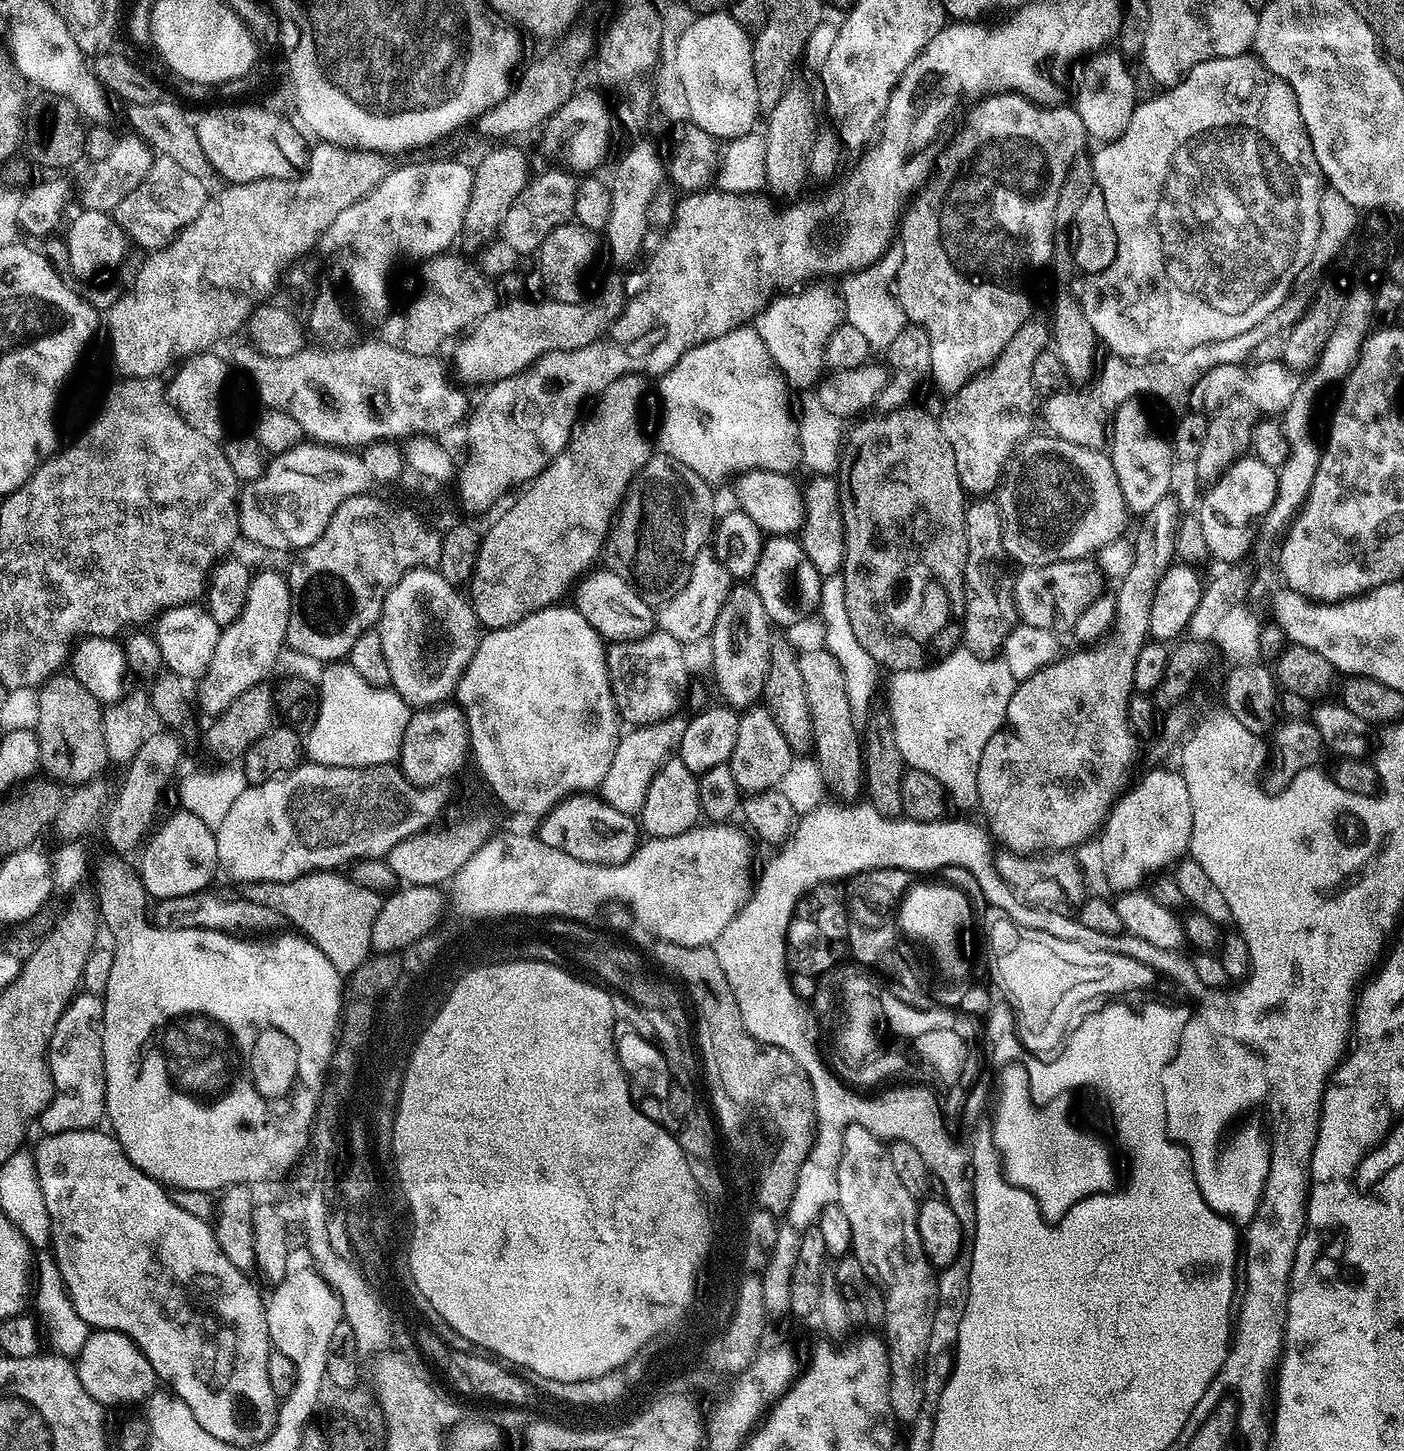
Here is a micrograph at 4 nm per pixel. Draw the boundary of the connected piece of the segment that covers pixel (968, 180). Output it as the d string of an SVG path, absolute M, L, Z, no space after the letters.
M1015 92L989 94L973 106L968 121L957 130L956 137L949 142L948 152L941 154L940 165L936 168L936 177L925 186L924 193L920 197L919 195L915 197L916 205L914 200L911 207L903 213L898 225L898 243L902 246L904 259L894 281L894 295L905 317L911 323L919 324L928 336L932 367L930 380L931 383L936 383L944 394L962 390L966 382L970 382L979 372L989 368L998 358L998 354L1002 354L1006 342L1010 342L1010 338L1014 338L1014 334L1018 334L1020 327L1026 323L1024 303L1027 302L1028 296L1019 288L1020 279L1027 272L1032 272L1043 264L1045 267L1051 261L1059 191L1062 189L1062 184L1066 182L1067 172L1070 171L1073 161L1084 152L1084 140L1086 141L1086 133L1075 107L1046 108L1033 104L1031 100L1018 96Z

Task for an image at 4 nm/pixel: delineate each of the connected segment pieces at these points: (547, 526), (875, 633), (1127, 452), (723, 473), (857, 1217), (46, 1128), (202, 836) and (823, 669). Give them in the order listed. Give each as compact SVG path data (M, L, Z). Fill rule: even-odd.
M632 375L606 386L595 401L596 409L589 414L588 421L575 429L566 447L528 481L519 493L521 496L489 526L488 533L483 533L470 581L470 603L472 613L485 629L509 628L531 612L559 605L563 601L560 599L575 589L581 577L593 571L592 563L601 559L604 541L614 526L629 484L654 455L653 445L652 448L648 445L640 425L644 383L643 375Z
M905 406L893 412L869 415L869 420L861 419L861 424L851 425L852 433L847 433L839 454L838 481L842 522L844 523L844 565L842 575L845 580L845 602L847 617L850 618L851 629L862 644L863 649L874 658L881 669L889 673L909 672L919 668L927 668L929 664L948 655L957 647L962 636L962 628L958 623L958 614L964 611L964 563L968 547L966 546L966 493L958 478L958 462L954 462L954 446L946 442L946 434L942 434L939 419L935 415L923 412L920 408Z
M1133 398L1122 402L1115 410L1110 420L1110 455L1114 474L1118 474L1118 486L1122 486L1122 498L1124 506L1132 514L1149 512L1157 504L1162 502L1164 496L1171 493L1171 470L1174 463L1172 445L1167 439L1164 440L1152 429L1146 413L1140 408L1141 401Z
M755 327L736 328L722 338L690 349L669 372L659 377L658 384L661 408L659 451L682 462L682 466L690 466L690 470L704 480L717 482L745 472L792 474L796 467L801 467L797 417L788 409L788 381L770 358Z
M850 1124L844 1130L844 1145L840 1161L835 1166L838 1186L836 1203L840 1205L842 1214L850 1218L850 1234L852 1235L851 1255L856 1256L864 1267L869 1278L879 1285L885 1298L885 1320L882 1327L882 1339L888 1345L890 1358L890 1406L893 1413L905 1412L908 1418L915 1417L922 1410L924 1398L924 1354L928 1350L930 1326L934 1322L938 1303L938 1276L934 1267L923 1252L922 1240L919 1238L917 1197L909 1194L902 1182L894 1174L894 1166L890 1166L888 1148L885 1141L878 1139L866 1126Z
M81 991L72 997L66 1006L48 1047L48 1065L54 1082L52 1101L46 1110L40 1113L38 1125L46 1136L73 1132L74 1130L92 1130L99 1120L105 1119L106 1078L104 1077L104 997Z
M176 810L152 837L147 837L139 856L139 883L143 891L145 888L156 902L205 891L211 885L208 883L211 882L212 875L218 872L215 831L208 828L202 818L183 810Z
M824 648L801 655L798 663L812 715L812 746L814 757L820 763L819 775L829 785L841 784L844 788L852 788L861 781L864 758L861 735L850 723L850 701L846 696L842 666Z

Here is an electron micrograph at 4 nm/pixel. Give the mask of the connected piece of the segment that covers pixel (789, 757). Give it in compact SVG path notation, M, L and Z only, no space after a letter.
M753 706L740 716L738 722L738 742L734 742L734 754L730 761L734 770L734 782L738 782L741 793L759 794L771 792L789 779L794 753L782 738L778 722L768 713L767 707Z

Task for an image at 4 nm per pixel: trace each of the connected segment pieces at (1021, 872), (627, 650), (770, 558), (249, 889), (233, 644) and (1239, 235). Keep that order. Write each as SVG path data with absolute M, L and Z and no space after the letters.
M1000 850L995 853L994 863L997 874L1012 891L1014 898L1021 900L1026 906L1040 909L1041 912L1072 914L1080 909L1090 896L1090 884L1085 879L1081 861L1071 851L1022 856Z
M653 630L641 640L618 640L607 645L608 681L616 711L625 725L657 724L675 717L688 692L684 651L686 648L681 641L659 630Z
M774 536L764 541L764 549L758 558L756 573L750 577L758 598L762 598L762 606L766 606L766 614L773 625L787 630L792 624L802 622L807 616L813 615L820 607L820 585L822 577L814 568L814 563L806 556L799 539L792 536Z
M339 871L311 872L305 876L294 878L290 882L250 882L240 884L239 895L250 902L258 902L259 905L270 906L282 916L289 925L293 924L295 931L300 936L312 941L326 958L335 966L341 974L353 974L369 959L372 952L372 927L378 918L378 910L382 903L381 893L374 890L365 890L358 886L347 875Z
M260 572L251 577L248 582L248 593L246 594L246 606L242 606L242 614L238 614L238 618L232 624L223 625L222 631L217 635L216 645L214 646L214 658L210 658L210 666L206 670L206 674L201 676L198 681L200 687L200 704L198 700L198 708L208 715L208 718L215 718L226 710L226 706L230 706L230 702L234 702L234 698L238 698L238 694L246 694L246 690L250 690L250 686L265 683L269 679L268 675L276 668L276 663L280 660L280 651L285 651L286 641L288 638L288 623L290 622L290 594L288 590L288 581L283 575L280 576L276 572Z
M1255 55L1207 60L1191 68L1180 83L1161 92L1164 92L1161 96L1145 104L1144 101L1137 103L1130 124L1120 138L1097 147L1096 157L1091 157L1097 183L1106 200L1110 222L1117 234L1117 256L1106 270L1089 275L1084 280L1084 289L1080 288L1078 292L1081 308L1096 331L1099 343L1104 348L1108 347L1107 351L1111 355L1140 362L1151 361L1165 354L1188 352L1192 347L1204 343L1222 342L1226 338L1246 334L1246 330L1258 326L1258 322L1262 322L1272 310L1278 309L1287 298L1298 274L1312 262L1319 238L1320 196L1326 184L1320 175L1318 158L1314 158L1314 146L1302 122L1294 90L1290 90L1285 80L1274 75Z

